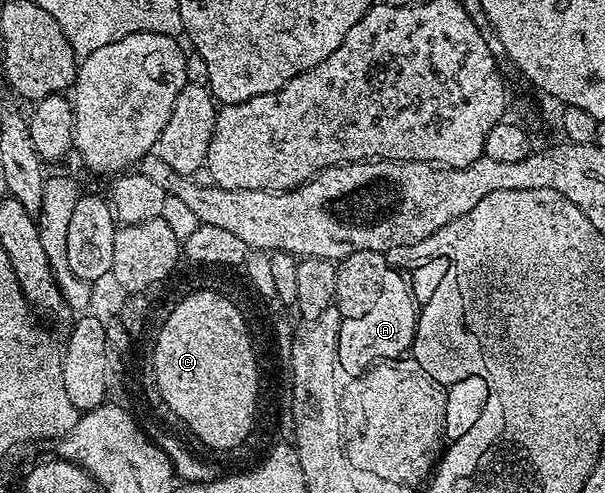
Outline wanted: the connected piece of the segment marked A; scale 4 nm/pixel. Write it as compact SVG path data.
M392 269L387 273L387 282L383 282L383 298L379 298L379 306L371 306L371 310L353 314L349 319L340 319L338 359L343 374L356 378L378 361L392 361L402 357L412 347L416 325L415 300L404 289L398 269Z

